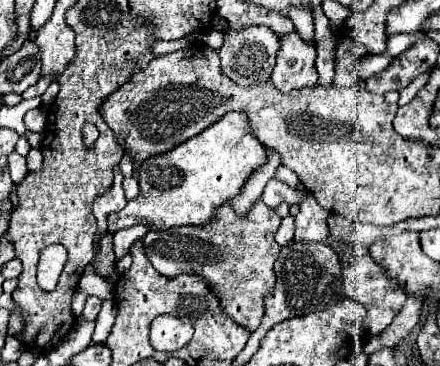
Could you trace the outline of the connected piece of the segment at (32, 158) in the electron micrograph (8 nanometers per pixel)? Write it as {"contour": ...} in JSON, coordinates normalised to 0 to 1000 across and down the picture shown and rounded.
{"contour":[[[70,407],[57,434],[61,434],[61,462],[66,462],[66,467],[89,467],[89,462],[93,462],[98,423],[93,423],[89,407]]]}

